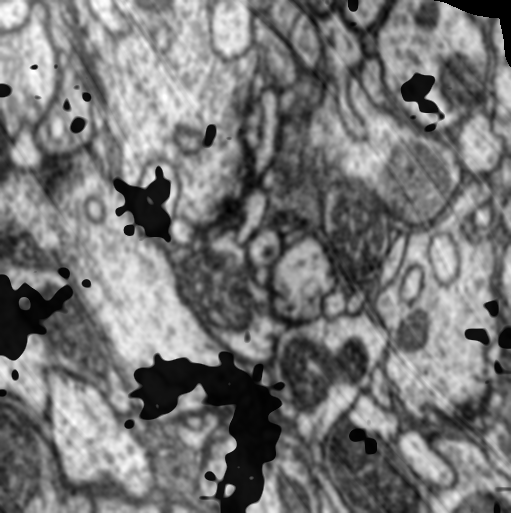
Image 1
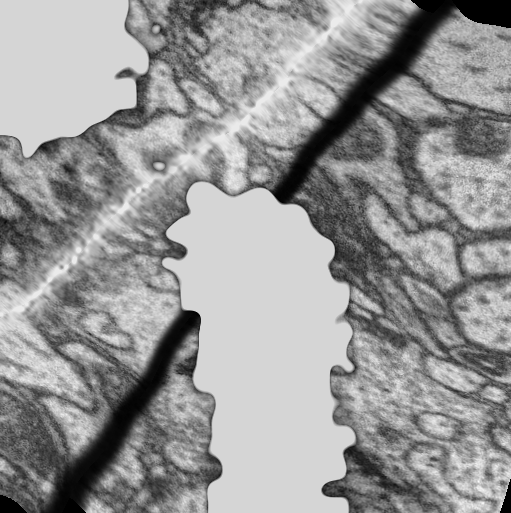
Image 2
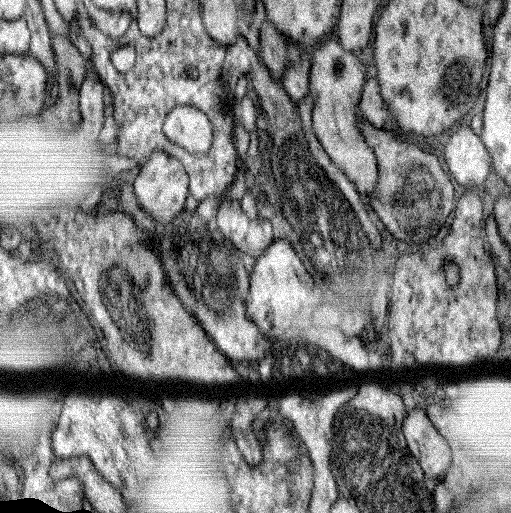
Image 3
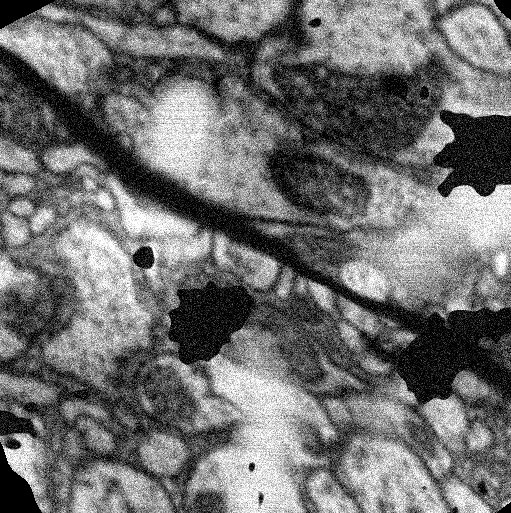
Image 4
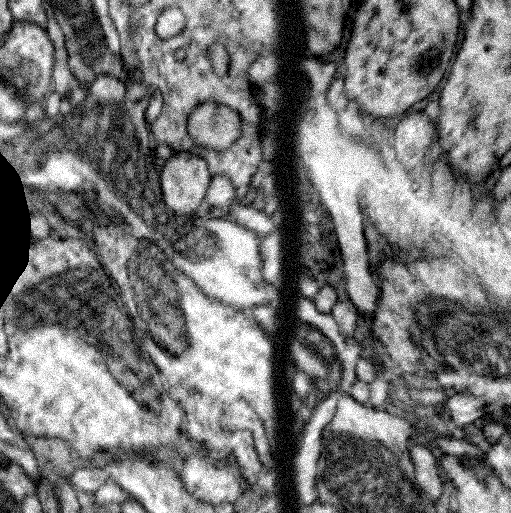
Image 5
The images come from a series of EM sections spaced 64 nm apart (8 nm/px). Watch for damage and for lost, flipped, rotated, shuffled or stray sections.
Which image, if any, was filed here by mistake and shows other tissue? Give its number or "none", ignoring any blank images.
none

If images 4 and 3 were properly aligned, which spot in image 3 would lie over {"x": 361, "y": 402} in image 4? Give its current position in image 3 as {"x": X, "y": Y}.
{"x": 272, "y": 80}

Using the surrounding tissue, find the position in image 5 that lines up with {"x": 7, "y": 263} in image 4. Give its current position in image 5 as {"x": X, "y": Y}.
{"x": 490, "y": 391}

